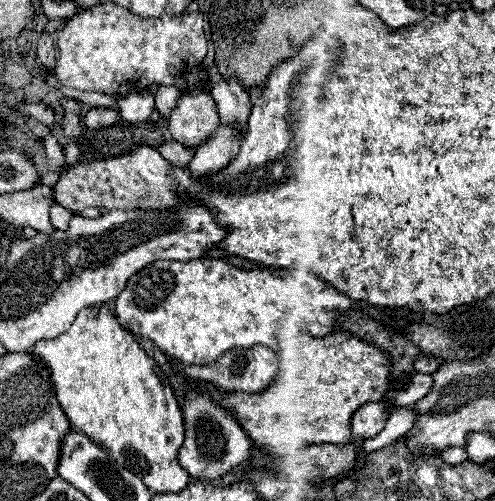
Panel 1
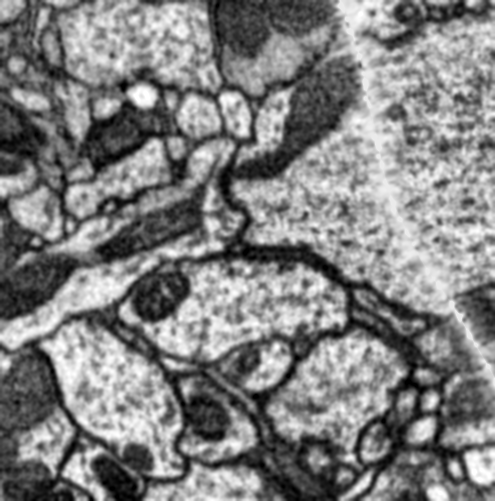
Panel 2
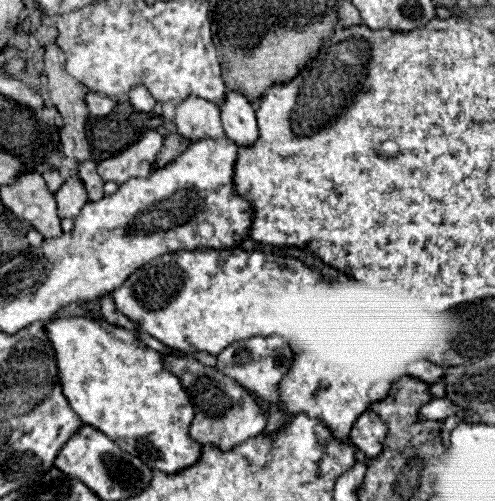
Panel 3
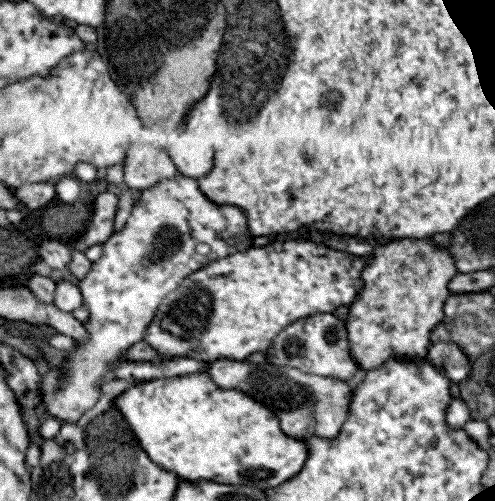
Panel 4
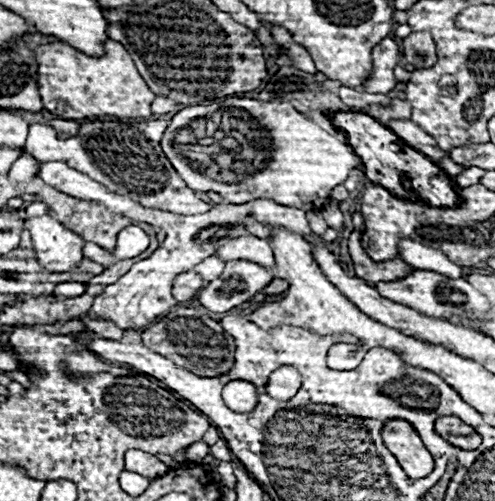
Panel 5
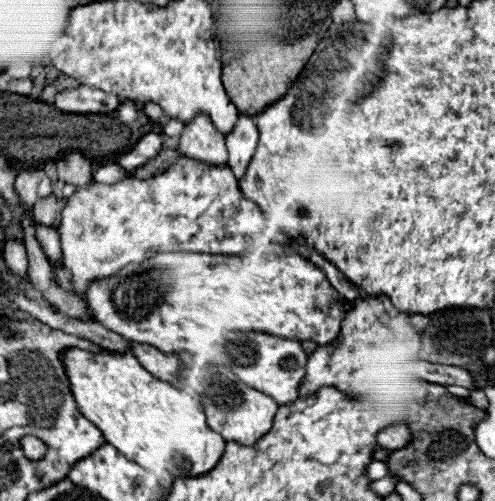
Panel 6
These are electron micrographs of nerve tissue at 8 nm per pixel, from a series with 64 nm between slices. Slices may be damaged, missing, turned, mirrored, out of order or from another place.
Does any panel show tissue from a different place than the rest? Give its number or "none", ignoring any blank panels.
5

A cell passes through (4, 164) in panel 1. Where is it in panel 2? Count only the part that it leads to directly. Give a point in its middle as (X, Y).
(8, 175)

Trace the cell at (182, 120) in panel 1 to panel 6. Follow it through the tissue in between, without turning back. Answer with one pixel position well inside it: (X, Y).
(200, 140)

